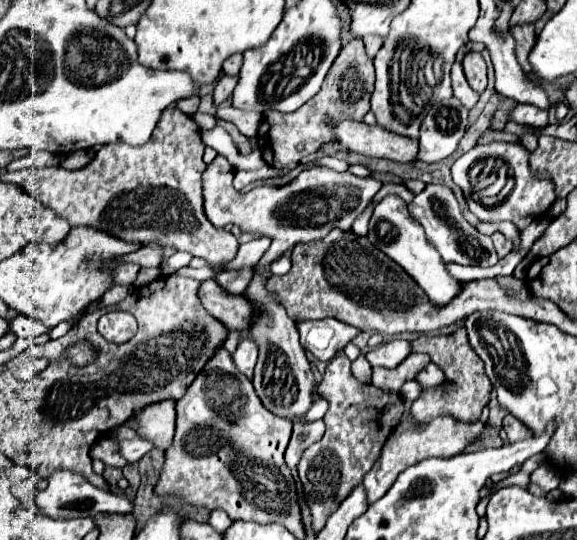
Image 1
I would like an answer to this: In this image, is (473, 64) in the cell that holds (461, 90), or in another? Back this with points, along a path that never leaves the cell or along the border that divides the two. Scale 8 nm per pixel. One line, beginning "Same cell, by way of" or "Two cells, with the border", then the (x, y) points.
Two cells, with the border (462, 62), (464, 74), (466, 75), (468, 84), (476, 92), (478, 92), (478, 94), (481, 94)

